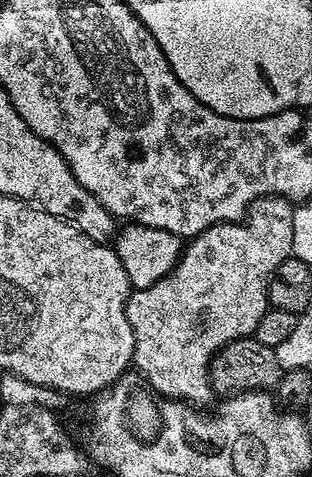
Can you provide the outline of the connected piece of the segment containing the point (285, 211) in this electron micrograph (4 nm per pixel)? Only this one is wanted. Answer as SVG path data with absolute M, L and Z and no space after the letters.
M265 195L264 198L257 199L237 223L217 223L208 229L204 229L198 235L193 236L183 246L182 255L178 258L178 264L176 264L174 270L169 271L164 277L160 277L160 281L156 281L156 285L131 290L126 302L126 316L128 317L128 325L132 325L132 341L134 342L132 367L133 370L138 370L146 378L147 384L145 383L145 386L155 396L162 399L181 401L183 404L189 405L199 405L198 403L209 401L210 395L212 396L210 363L214 359L214 355L224 345L231 343L233 339L244 339L253 336L256 325L260 322L260 317L264 317L264 313L268 310L270 302L268 285L270 284L270 278L274 276L276 269L281 263L291 258L294 208L295 204L291 200L284 199L280 195Z

